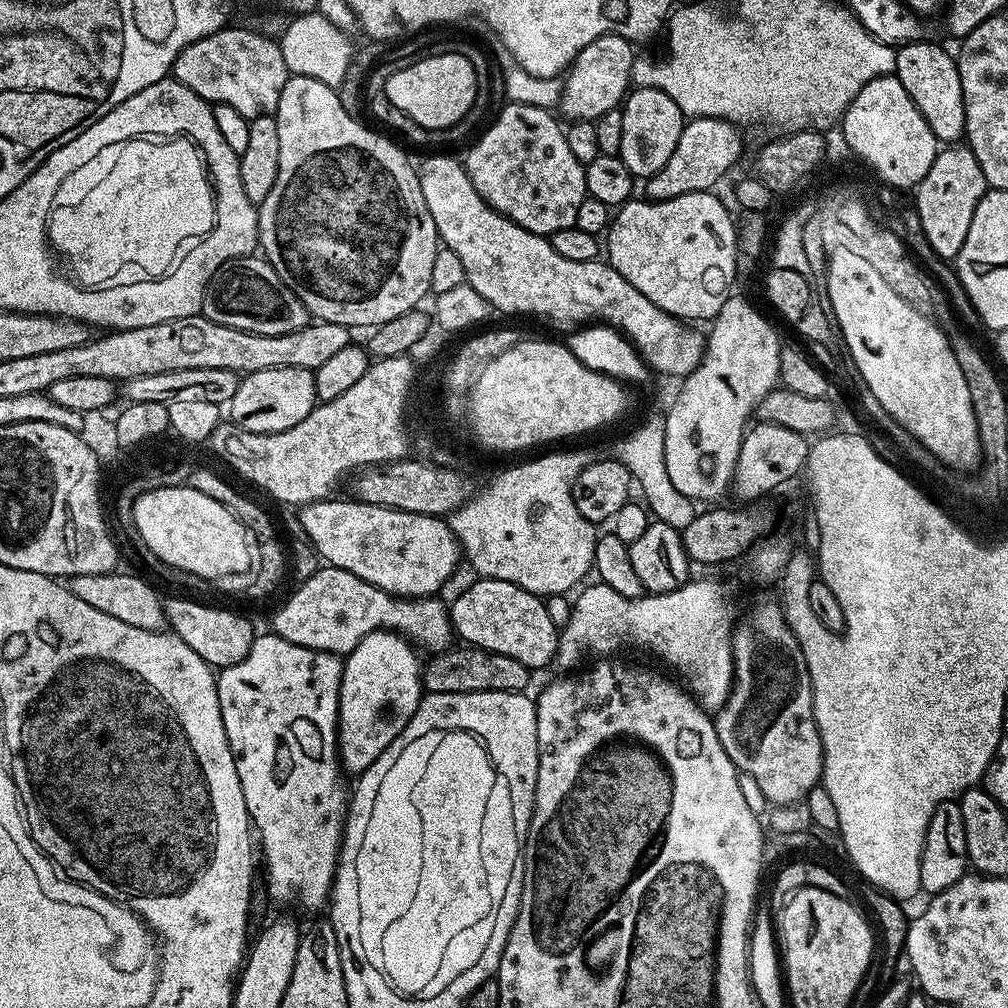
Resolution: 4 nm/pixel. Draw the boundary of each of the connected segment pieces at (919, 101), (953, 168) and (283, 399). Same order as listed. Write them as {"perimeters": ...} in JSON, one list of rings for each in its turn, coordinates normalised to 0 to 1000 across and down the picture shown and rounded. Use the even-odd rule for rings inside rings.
{"perimeters":[[[[920,39],[908,40],[905,44],[892,45],[889,54],[889,69],[887,74],[899,85],[899,93],[907,97],[907,105],[915,109],[915,117],[927,129],[930,140],[948,141],[956,135],[958,109],[954,81],[950,73],[948,56],[929,44],[921,44]]],[[[952,145],[934,146],[919,177],[915,177],[915,181],[907,188],[907,208],[913,217],[913,229],[920,236],[926,251],[938,260],[947,259],[948,253],[954,248],[954,240],[958,240],[958,231],[966,216],[966,208],[977,190],[981,189],[974,165],[970,165],[970,157],[966,157],[963,147],[948,146]]],[[[269,365],[245,370],[239,376],[232,395],[226,398],[224,409],[229,420],[235,421],[245,429],[256,431],[272,431],[280,427],[288,427],[288,423],[296,423],[304,411],[313,404],[313,384],[312,372],[299,365]]]]}

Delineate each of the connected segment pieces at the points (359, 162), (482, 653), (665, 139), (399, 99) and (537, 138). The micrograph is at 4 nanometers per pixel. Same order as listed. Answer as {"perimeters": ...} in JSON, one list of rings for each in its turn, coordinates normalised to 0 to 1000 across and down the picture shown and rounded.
{"perimeters":[[[[287,74],[284,85],[280,85],[280,97],[276,97],[273,112],[276,121],[276,175],[268,185],[268,190],[256,203],[254,223],[258,229],[257,249],[261,257],[280,276],[280,280],[306,305],[307,311],[314,318],[322,317],[332,321],[340,321],[346,327],[352,325],[368,326],[374,321],[387,319],[387,315],[395,315],[399,312],[410,309],[421,293],[429,290],[427,271],[431,265],[431,252],[435,245],[435,235],[431,216],[427,216],[427,208],[423,208],[423,200],[419,196],[417,177],[414,168],[409,167],[405,155],[389,139],[376,135],[369,127],[353,120],[350,112],[344,111],[337,100],[334,88],[315,81],[315,77]]],[[[449,641],[432,648],[429,655],[420,660],[419,683],[422,688],[466,688],[467,687],[520,687],[523,684],[526,665],[503,649],[483,647],[481,643]]],[[[628,86],[619,96],[617,104],[617,145],[614,157],[626,169],[628,176],[642,177],[653,173],[657,165],[669,153],[669,145],[673,145],[673,137],[677,137],[677,129],[681,116],[673,109],[673,101],[652,87]]],[[[446,52],[434,56],[420,55],[411,65],[388,74],[379,95],[410,118],[415,125],[438,128],[450,125],[462,114],[471,99],[471,91],[470,65],[458,54]]],[[[507,101],[501,104],[493,113],[492,120],[473,137],[472,144],[465,149],[464,156],[459,156],[458,162],[464,169],[470,188],[474,188],[474,192],[487,206],[524,230],[547,236],[554,228],[570,223],[573,204],[577,204],[583,193],[579,164],[569,157],[569,152],[562,142],[557,120],[545,108]]]]}

